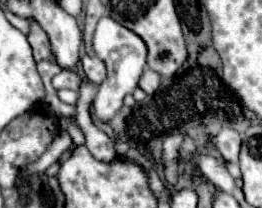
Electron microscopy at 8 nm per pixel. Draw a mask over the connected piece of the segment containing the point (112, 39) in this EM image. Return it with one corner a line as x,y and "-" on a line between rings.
109,16
101,18
99,24
97,24
95,38
93,38
93,50
105,62
107,78
105,78
103,84
99,84
97,96
93,100
91,116
97,122
111,122
111,118
121,108
121,102
123,102
125,94
131,94
137,88
137,82
139,82
139,78
145,70
147,50
145,50
145,42
141,42
141,38
137,38
137,34
133,34
131,30
127,30
125,26
121,26
119,22
115,22

